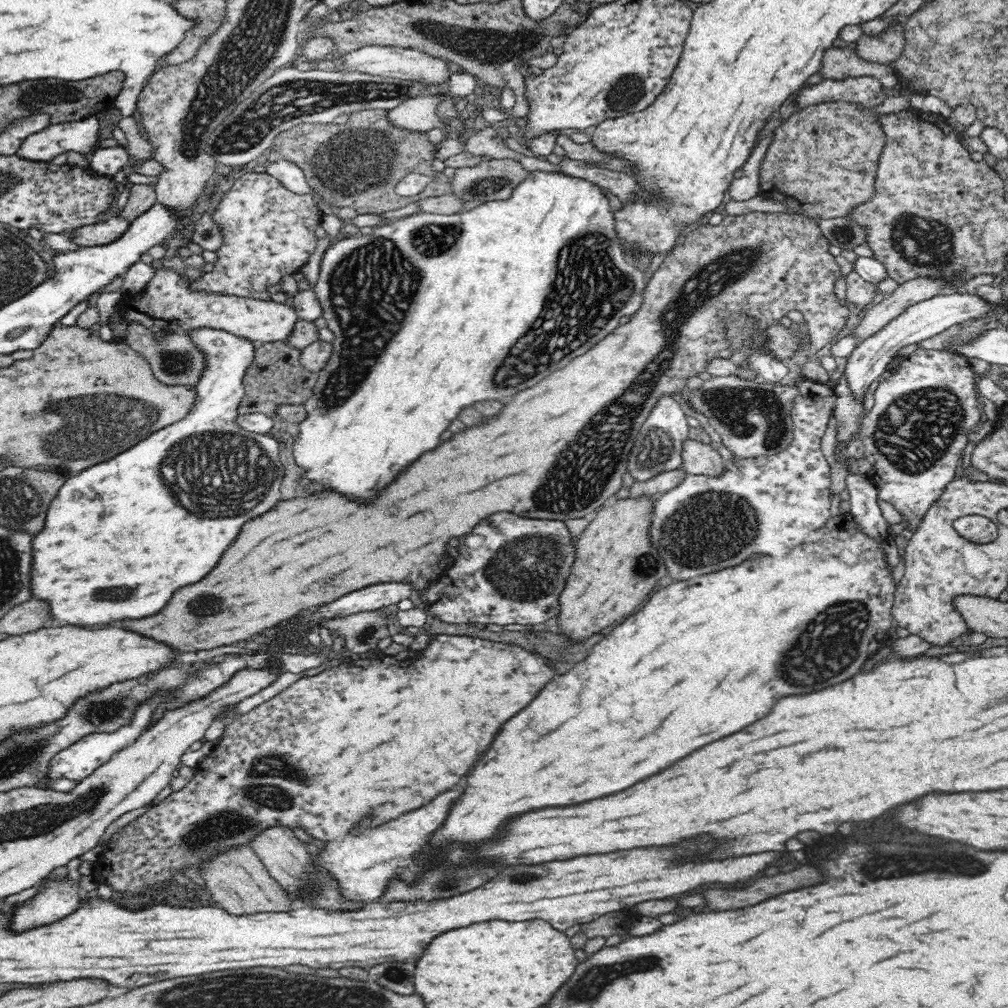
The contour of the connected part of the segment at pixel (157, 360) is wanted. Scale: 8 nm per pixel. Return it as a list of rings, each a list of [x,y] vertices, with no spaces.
[[[127,324],[125,331],[127,332],[125,342],[148,360],[153,375],[162,384],[168,386],[182,384],[191,388],[194,388],[198,384],[197,380],[201,378],[201,372],[205,367],[204,355],[199,348],[194,346],[194,343],[189,339],[187,334],[180,332],[172,333],[163,339],[162,344],[162,340],[154,338],[152,332],[140,324]]]

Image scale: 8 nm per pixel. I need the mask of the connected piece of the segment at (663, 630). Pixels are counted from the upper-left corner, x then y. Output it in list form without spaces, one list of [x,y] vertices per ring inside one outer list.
[[[852,513],[832,514],[825,523],[814,531],[814,534],[810,534],[806,542],[798,544],[782,560],[772,558],[772,556],[758,556],[758,558],[744,560],[738,566],[724,568],[720,572],[710,572],[710,574],[694,577],[692,580],[673,581],[674,584],[658,590],[646,602],[646,606],[642,606],[642,610],[630,616],[632,620],[626,618],[622,624],[613,628],[604,640],[600,640],[592,648],[592,652],[584,658],[584,662],[576,662],[574,668],[570,668],[566,674],[556,676],[552,682],[548,682],[544,690],[536,696],[536,700],[532,700],[532,704],[528,704],[522,712],[518,712],[512,720],[508,720],[508,724],[504,724],[492,748],[488,748],[488,752],[472,768],[464,796],[456,800],[444,826],[432,838],[432,844],[442,846],[450,840],[458,840],[466,844],[480,844],[482,840],[488,840],[488,836],[500,834],[506,818],[512,818],[536,808],[568,806],[568,804],[580,804],[586,800],[610,796],[614,792],[620,792],[622,788],[630,788],[632,784],[672,766],[674,762],[692,754],[694,750],[714,740],[720,740],[724,736],[730,736],[750,726],[752,722],[764,718],[772,710],[776,700],[784,696],[816,692],[820,688],[844,682],[846,678],[854,676],[872,652],[876,652],[880,646],[888,643],[886,632],[893,622],[891,610],[897,586],[894,584],[893,570],[888,567],[888,562],[884,557],[882,543],[866,535],[854,521]]]

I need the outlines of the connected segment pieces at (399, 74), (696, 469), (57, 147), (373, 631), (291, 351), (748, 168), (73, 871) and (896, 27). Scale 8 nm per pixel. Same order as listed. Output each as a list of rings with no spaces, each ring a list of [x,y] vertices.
[[[368,45],[357,49],[354,52],[350,52],[350,54],[346,54],[342,60],[341,58],[334,59],[332,57],[329,57],[329,59],[334,61],[342,72],[362,72],[372,76],[385,77],[393,82],[405,80],[412,80],[412,82],[422,81],[426,88],[432,88],[439,93],[445,90],[453,76],[458,75],[456,67],[453,67],[444,59],[436,58],[421,51],[376,45]]]
[[[691,438],[683,442],[682,467],[689,475],[703,474],[708,477],[721,476],[724,468],[724,451],[715,447],[696,441]]]
[[[95,115],[82,120],[49,124],[40,132],[24,137],[16,154],[23,159],[46,162],[54,156],[73,150],[90,156],[102,138],[98,118]]]
[[[381,608],[354,612],[354,614],[342,616],[342,618],[330,618],[316,626],[319,629],[325,626],[329,632],[335,632],[338,636],[342,636],[347,650],[359,655],[368,650],[375,650],[376,656],[379,656],[381,650],[377,648],[378,642],[382,638],[390,636],[388,615],[385,615]]]
[[[286,341],[261,343],[255,349],[254,360],[244,374],[244,398],[240,401],[237,411],[240,415],[262,413],[271,418],[279,418],[276,414],[278,404],[304,405],[312,396],[318,380],[318,373],[305,369],[300,364],[301,349],[294,348]]]
[[[771,132],[759,142],[743,166],[743,176],[730,184],[727,192],[732,200],[748,200],[760,193],[759,168],[773,136],[774,132]]]
[[[80,857],[72,859],[67,865],[69,878],[67,881],[50,881],[39,888],[37,895],[24,902],[14,904],[14,924],[16,932],[50,924],[74,912],[84,897],[84,892],[78,888],[78,880],[82,876],[78,867],[83,863]]]
[[[894,21],[883,33],[870,36],[864,33],[853,44],[862,59],[876,61],[880,64],[891,64],[904,51],[903,21]]]

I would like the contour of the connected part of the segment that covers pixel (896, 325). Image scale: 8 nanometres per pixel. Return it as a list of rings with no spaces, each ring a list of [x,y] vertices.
[[[963,291],[933,296],[928,300],[909,306],[905,310],[906,312],[896,316],[896,319],[886,324],[883,329],[860,341],[848,357],[844,373],[851,394],[857,400],[864,400],[864,392],[873,387],[878,377],[891,367],[892,362],[895,362],[901,356],[901,349],[904,346],[918,343],[921,340],[926,340],[926,338],[932,338],[932,336],[944,332],[954,324],[966,324],[967,321],[970,322],[971,319],[981,317],[983,314],[991,312],[991,310],[994,310],[992,303],[988,303],[978,295]]]

